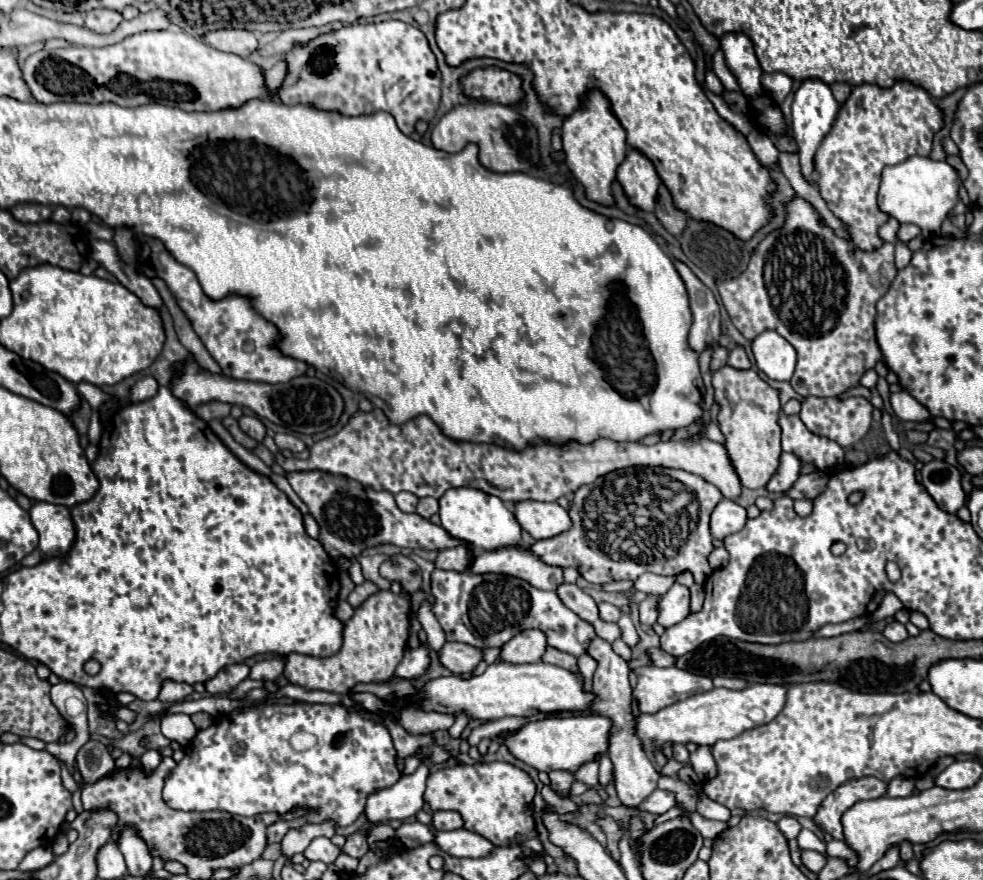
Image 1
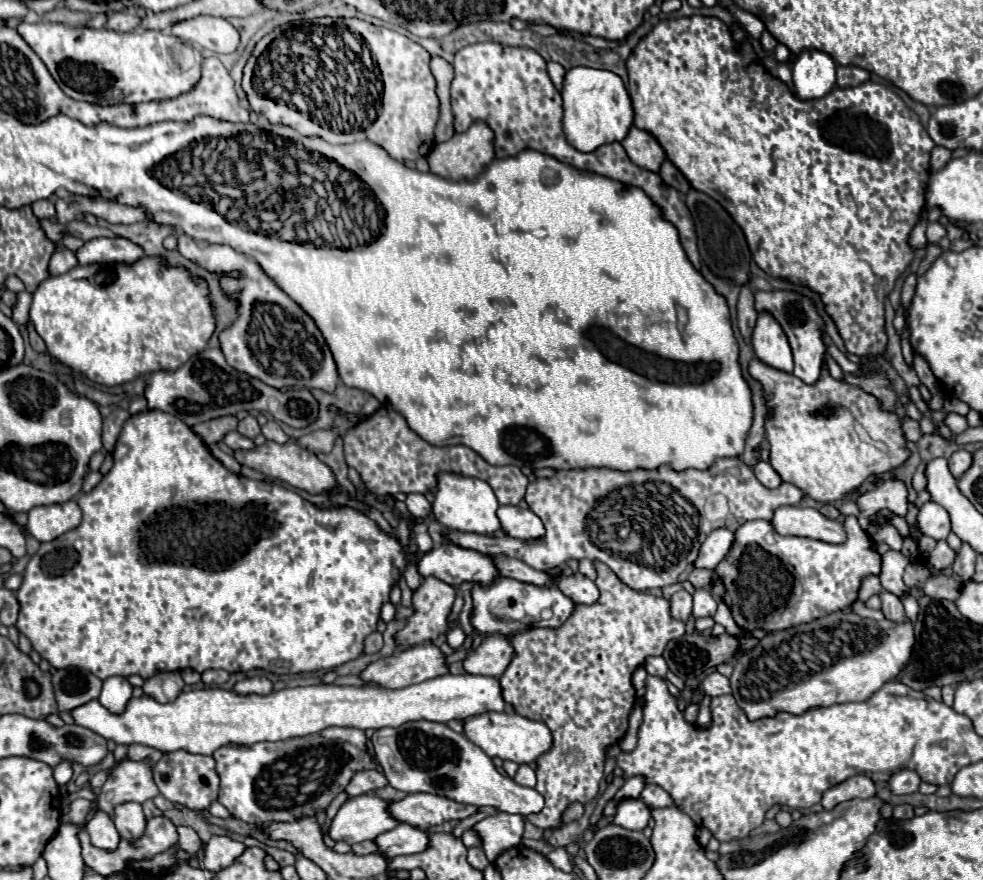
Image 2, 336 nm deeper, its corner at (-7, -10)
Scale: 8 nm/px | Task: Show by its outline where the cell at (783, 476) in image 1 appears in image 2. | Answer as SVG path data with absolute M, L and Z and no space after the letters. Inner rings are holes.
M758 462L754 466L754 474L756 478L766 486L766 488L778 488L782 482L780 482L780 476L772 470L772 466L768 462Z

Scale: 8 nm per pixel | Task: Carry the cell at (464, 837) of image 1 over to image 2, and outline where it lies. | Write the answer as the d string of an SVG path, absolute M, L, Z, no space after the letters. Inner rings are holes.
M400 824L396 826L396 830L380 834L380 838L376 838L374 842L386 858L396 858L402 854L424 852L430 844L430 836L426 830L420 830L410 824Z

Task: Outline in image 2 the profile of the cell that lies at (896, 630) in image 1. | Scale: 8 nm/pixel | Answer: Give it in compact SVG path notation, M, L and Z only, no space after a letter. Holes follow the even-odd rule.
M886 590L880 594L880 598L882 598L882 612L884 612L884 616L888 620L896 622L896 624L904 624L906 622L906 614L904 614L900 598L896 598L894 594L888 594Z

